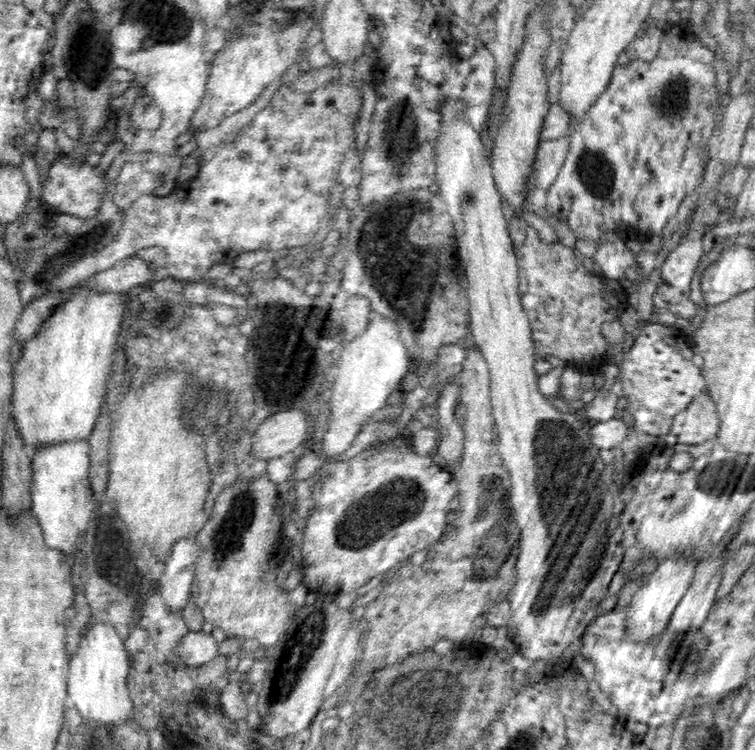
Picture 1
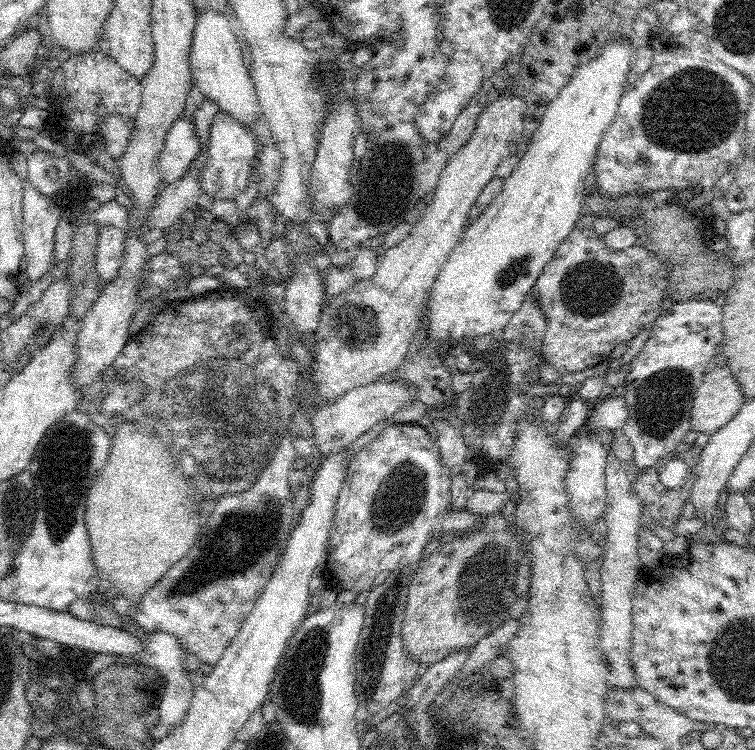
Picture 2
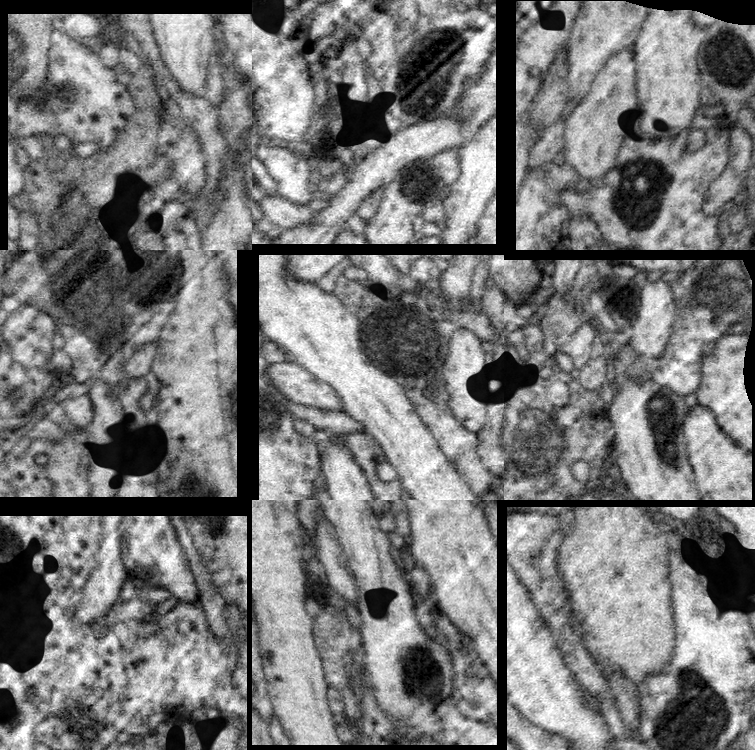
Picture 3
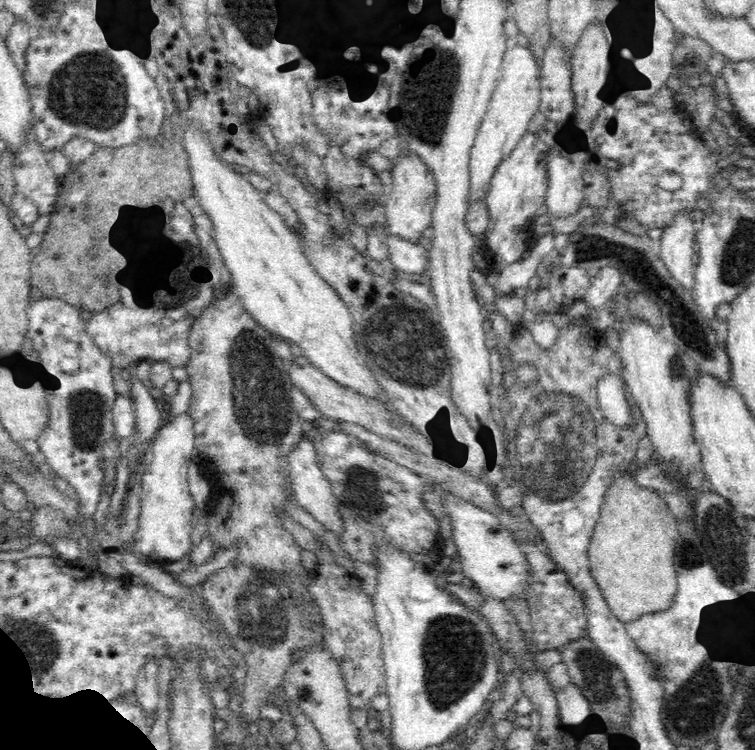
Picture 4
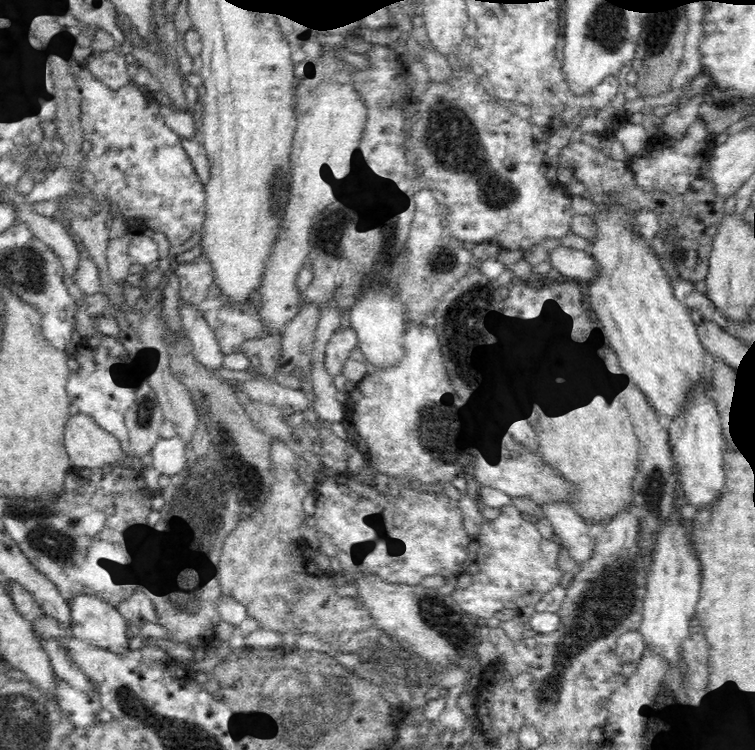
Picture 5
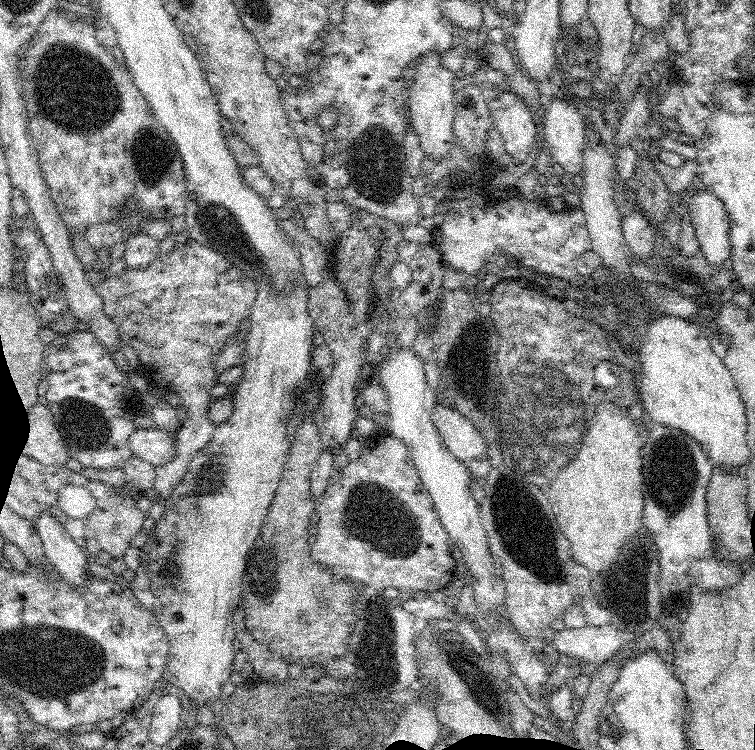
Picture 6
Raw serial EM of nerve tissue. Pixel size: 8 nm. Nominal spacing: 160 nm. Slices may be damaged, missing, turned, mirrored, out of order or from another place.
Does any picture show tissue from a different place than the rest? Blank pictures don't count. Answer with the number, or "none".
none

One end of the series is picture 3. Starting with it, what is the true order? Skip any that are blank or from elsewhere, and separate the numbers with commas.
3, 4, 2, 6, 1, 5

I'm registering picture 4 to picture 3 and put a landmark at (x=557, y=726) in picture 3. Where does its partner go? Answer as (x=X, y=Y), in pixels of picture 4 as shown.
(x=575, y=694)

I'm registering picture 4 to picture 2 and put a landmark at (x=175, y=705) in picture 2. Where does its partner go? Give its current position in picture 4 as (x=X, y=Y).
(x=580, y=683)

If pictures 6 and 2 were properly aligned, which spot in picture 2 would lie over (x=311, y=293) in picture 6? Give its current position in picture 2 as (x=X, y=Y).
(x=457, y=306)

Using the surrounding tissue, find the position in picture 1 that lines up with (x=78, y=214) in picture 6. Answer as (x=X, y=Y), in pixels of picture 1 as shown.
(x=660, y=219)

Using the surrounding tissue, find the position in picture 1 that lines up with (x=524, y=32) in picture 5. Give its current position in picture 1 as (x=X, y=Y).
(x=252, y=14)

